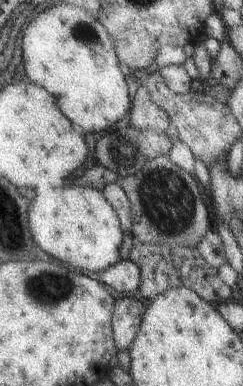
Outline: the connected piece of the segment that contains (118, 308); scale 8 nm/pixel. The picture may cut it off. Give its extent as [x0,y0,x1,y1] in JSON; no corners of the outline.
[110,296,146,351]

